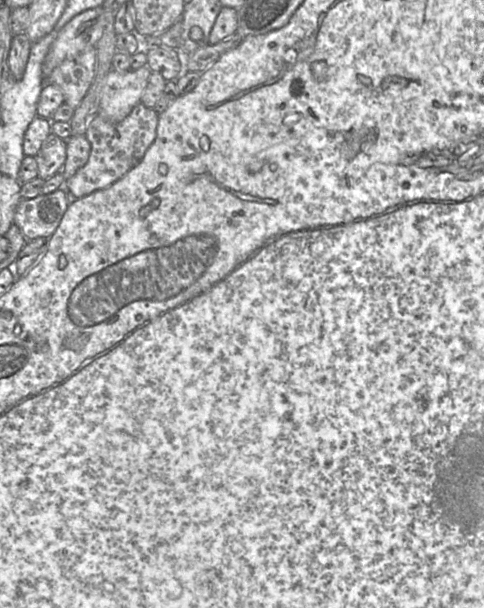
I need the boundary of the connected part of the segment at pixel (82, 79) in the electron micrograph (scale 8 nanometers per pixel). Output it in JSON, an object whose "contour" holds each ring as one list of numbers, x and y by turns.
{"contour":[[90,48,74,58,64,60,46,80,61,89,64,103,74,111,79,107,94,80,96,60,96,48]]}

